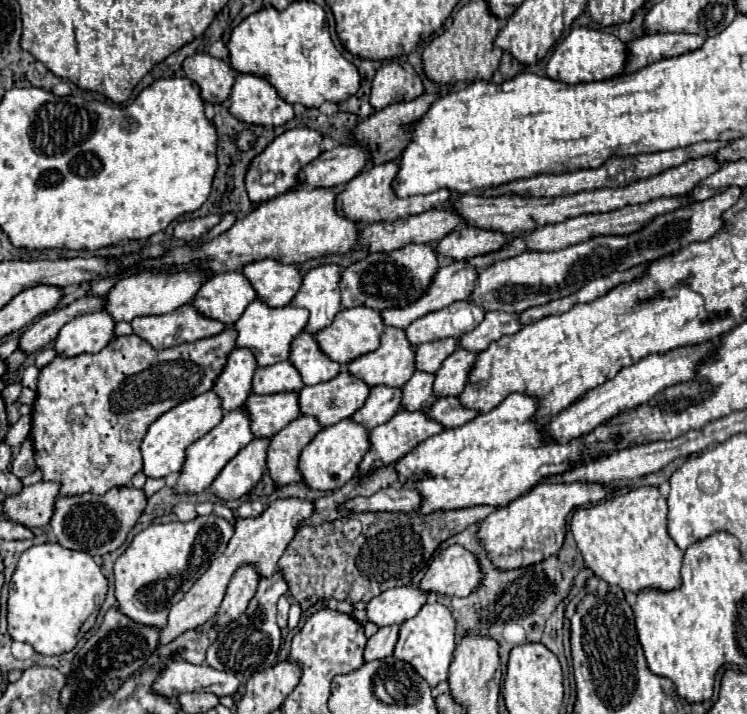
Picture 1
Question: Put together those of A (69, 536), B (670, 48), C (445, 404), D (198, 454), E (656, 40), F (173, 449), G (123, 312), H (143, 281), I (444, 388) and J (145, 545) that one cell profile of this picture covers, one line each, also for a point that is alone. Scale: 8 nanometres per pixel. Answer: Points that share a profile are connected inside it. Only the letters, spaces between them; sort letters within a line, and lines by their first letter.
A
B E
C
D
F
G H
I
J

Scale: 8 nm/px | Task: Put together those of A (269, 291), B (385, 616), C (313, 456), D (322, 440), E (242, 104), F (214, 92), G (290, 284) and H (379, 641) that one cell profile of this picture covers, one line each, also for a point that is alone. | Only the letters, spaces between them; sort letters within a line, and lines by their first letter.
A G
B
C D
E
F
H

